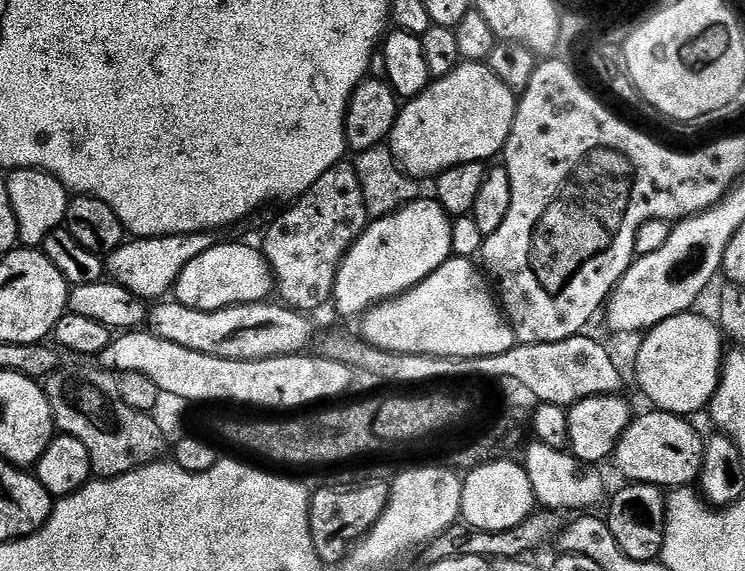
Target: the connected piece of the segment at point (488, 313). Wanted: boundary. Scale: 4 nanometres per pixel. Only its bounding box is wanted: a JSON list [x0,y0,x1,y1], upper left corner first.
[362,258,518,359]

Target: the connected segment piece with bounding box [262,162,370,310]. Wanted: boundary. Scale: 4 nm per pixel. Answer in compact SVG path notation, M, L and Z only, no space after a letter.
M341 162L326 170L326 174L322 174L314 186L310 186L303 196L288 207L292 206L269 226L262 251L278 281L278 292L288 296L287 303L293 309L308 310L306 308L316 308L324 299L327 301L333 295L336 272L344 256L368 227L370 210L364 201L364 185L360 183L355 167L348 162Z

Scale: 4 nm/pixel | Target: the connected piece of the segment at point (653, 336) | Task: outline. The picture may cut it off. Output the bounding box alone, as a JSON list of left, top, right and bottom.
[636,310,726,417]

